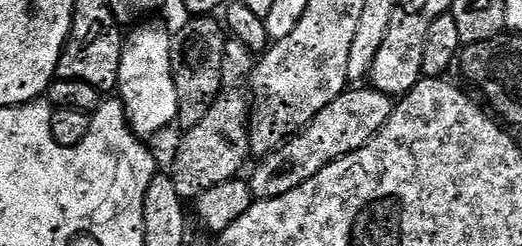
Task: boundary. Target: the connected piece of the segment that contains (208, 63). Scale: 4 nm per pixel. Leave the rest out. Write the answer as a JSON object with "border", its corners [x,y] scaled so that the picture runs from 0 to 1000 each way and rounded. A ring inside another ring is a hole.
{"border":[[[375,65],[370,69],[366,81],[368,89],[360,89],[354,98],[352,110],[347,114],[345,126],[335,126],[330,138],[330,305],[333,309],[333,358],[341,374],[341,439],[345,443],[341,467],[341,512],[347,512],[347,533],[358,537],[368,528],[383,492],[387,488],[387,472],[395,472],[395,455],[402,455],[402,439],[414,419],[416,398],[421,394],[425,378],[425,313],[423,313],[423,256],[425,256],[425,211],[427,187],[433,167],[433,138],[431,126],[425,118],[423,93],[416,77],[406,65]]]}

